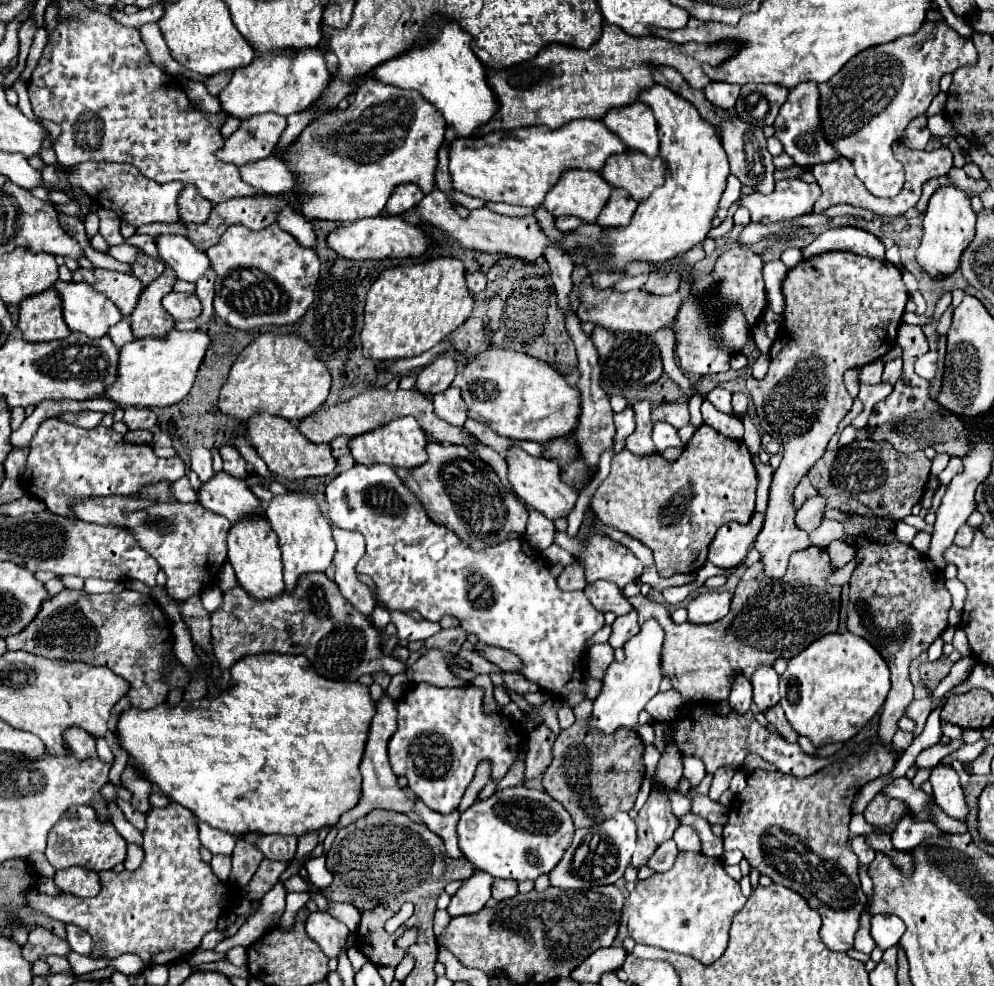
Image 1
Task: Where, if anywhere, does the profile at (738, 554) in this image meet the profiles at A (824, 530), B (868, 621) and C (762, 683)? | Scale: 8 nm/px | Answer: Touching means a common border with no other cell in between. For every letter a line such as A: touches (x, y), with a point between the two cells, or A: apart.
A: apart
B: apart
C: apart

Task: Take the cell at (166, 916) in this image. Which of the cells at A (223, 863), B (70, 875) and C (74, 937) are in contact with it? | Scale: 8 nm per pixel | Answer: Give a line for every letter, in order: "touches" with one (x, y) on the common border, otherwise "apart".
A: touches (217, 876)
B: touches (86, 897)
C: touches (85, 932)

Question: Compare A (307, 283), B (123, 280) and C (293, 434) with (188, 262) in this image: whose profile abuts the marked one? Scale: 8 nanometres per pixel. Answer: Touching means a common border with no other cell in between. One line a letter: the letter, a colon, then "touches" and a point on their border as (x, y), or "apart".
A: touches (208, 258)
B: apart
C: apart

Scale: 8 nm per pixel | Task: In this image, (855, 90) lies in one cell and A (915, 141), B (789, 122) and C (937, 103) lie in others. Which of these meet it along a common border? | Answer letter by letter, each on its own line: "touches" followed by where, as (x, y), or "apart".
A: touches (908, 124)
B: touches (820, 124)
C: touches (931, 101)

